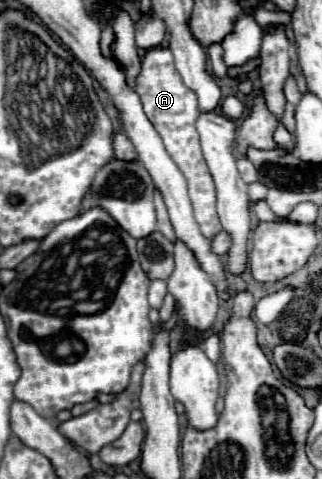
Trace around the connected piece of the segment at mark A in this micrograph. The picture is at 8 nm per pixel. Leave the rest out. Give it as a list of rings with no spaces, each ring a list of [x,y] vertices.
[[[156,46],[156,48],[146,50],[146,54],[142,56],[142,68],[140,68],[140,74],[136,76],[134,90],[138,92],[138,96],[144,104],[146,116],[150,118],[150,122],[162,136],[166,152],[170,154],[170,158],[176,162],[176,166],[186,176],[188,196],[190,196],[190,202],[194,208],[194,218],[200,226],[200,232],[206,238],[216,236],[222,230],[220,220],[216,216],[216,188],[214,188],[212,174],[206,166],[206,160],[202,156],[200,138],[198,138],[198,132],[194,126],[194,122],[200,114],[198,100],[196,100],[196,94],[182,84],[182,78],[174,68],[174,58],[172,58],[170,48]]]

